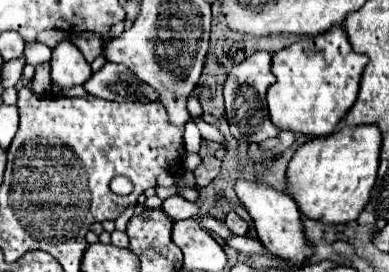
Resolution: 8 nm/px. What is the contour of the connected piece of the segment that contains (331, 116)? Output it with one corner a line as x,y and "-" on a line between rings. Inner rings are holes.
341,25
329,33
305,37
273,53
271,71
277,81
267,91
271,121
281,129
303,133
307,137
325,137
333,133
357,99
361,69
365,69
368,62
366,55
359,55
351,49

